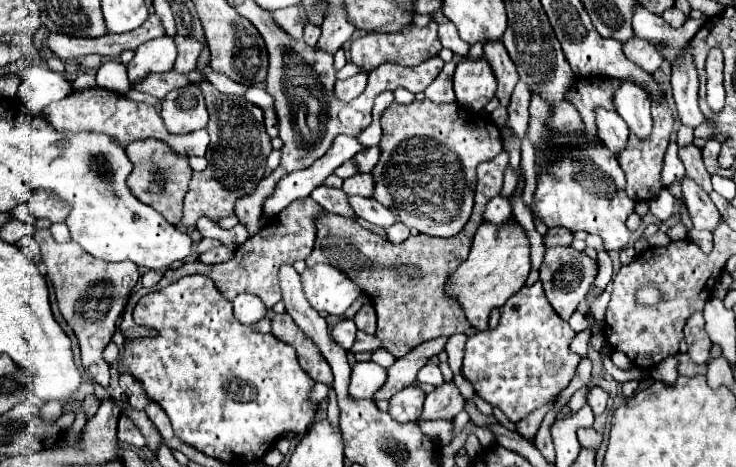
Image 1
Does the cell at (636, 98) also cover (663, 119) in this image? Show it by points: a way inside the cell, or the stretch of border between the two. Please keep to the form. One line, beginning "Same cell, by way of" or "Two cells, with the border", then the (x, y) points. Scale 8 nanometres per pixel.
Two cells, with the border (631, 132), (641, 139), (648, 138), (650, 136), (653, 127), (653, 119), (651, 116), (651, 104), (654, 103)

